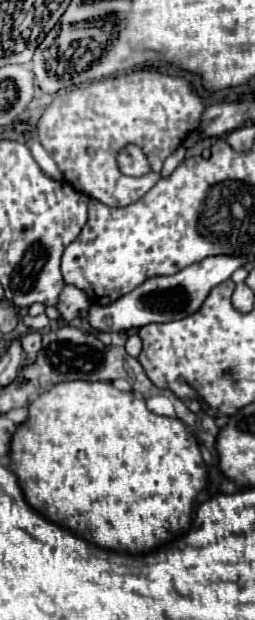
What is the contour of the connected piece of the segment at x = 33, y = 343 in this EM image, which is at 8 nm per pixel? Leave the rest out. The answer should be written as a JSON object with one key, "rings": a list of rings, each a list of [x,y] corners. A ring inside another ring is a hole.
{"rings":[[[35,331],[27,333],[27,335],[21,339],[21,347],[23,347],[23,351],[25,351],[23,367],[27,367],[27,365],[35,363],[37,353],[39,353],[39,349],[41,349],[41,335],[39,335],[39,333],[35,333]]]}

